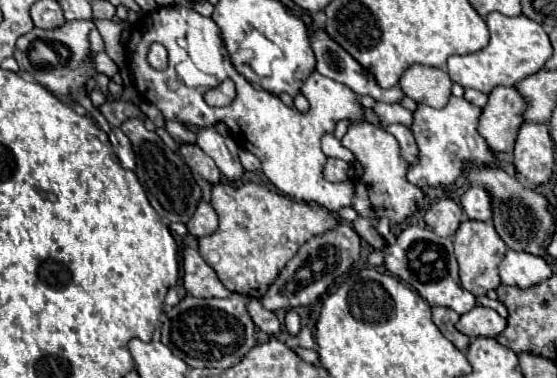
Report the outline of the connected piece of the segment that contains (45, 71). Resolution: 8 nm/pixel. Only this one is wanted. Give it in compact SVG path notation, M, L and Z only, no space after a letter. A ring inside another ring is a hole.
M88 19L88 21L66 21L62 27L58 29L52 29L52 31L44 31L44 29L32 29L30 33L22 35L16 43L16 61L22 69L22 73L26 73L28 77L32 77L36 83L44 85L48 91L52 91L54 95L58 97L72 97L74 101L78 101L86 111L92 111L92 101L90 97L86 95L84 91L84 83L96 75L96 69L94 69L94 63L88 59L90 55L90 43L88 43L88 33L94 29L94 21ZM52 45L52 51L54 51L54 45L60 49L60 45L68 51L68 57L66 61L60 59L58 51L56 53L56 59L54 61L48 61L44 57L44 53L38 51L38 47L50 47Z

